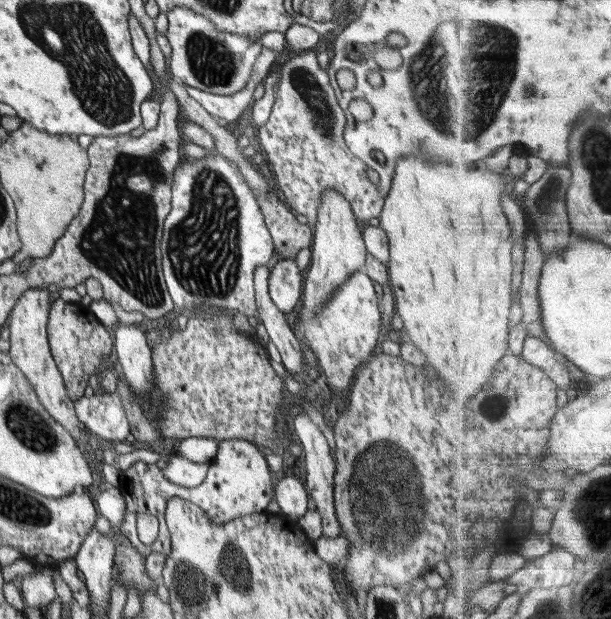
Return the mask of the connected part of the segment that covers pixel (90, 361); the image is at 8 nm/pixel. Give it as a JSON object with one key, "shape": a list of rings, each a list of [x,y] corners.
{"shape":[[[58,297],[51,303],[47,332],[49,346],[63,377],[66,393],[74,401],[80,399],[91,392],[95,382],[100,379],[104,359],[108,359],[114,349],[112,337],[88,306],[81,302],[67,302]]]}

